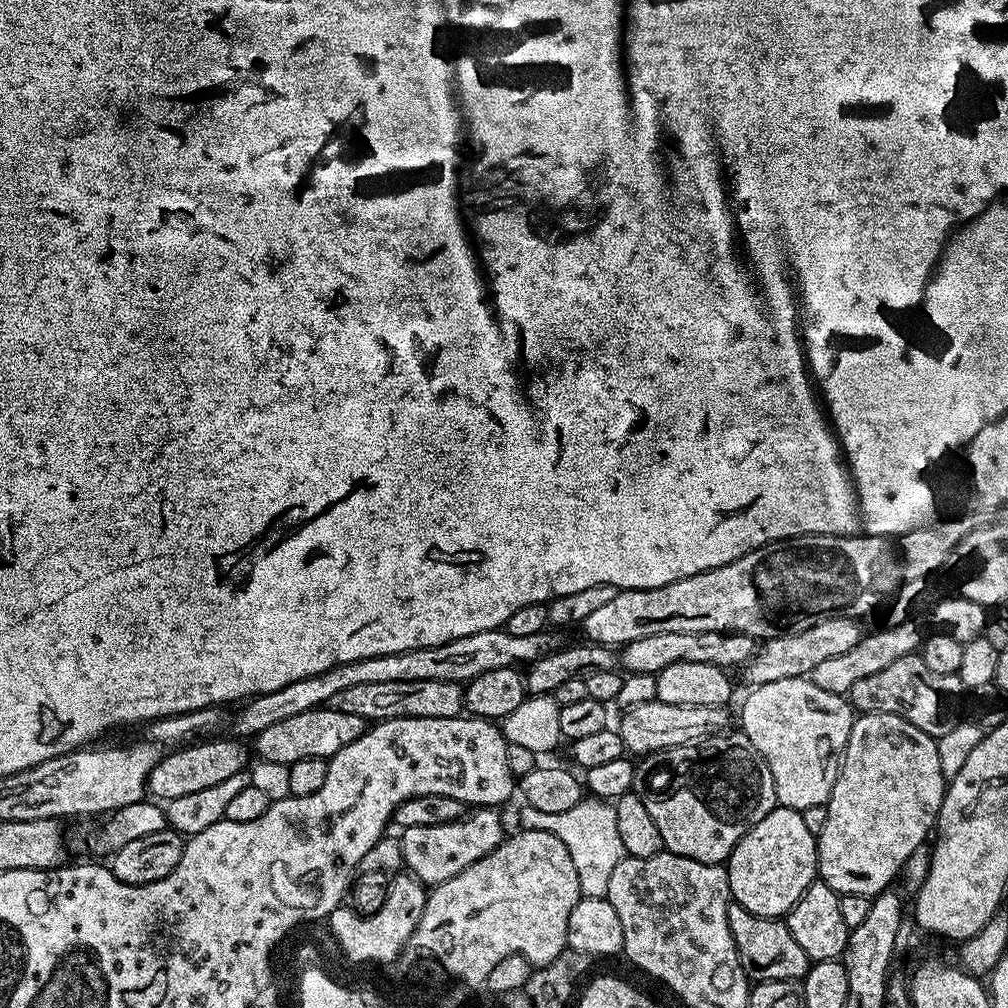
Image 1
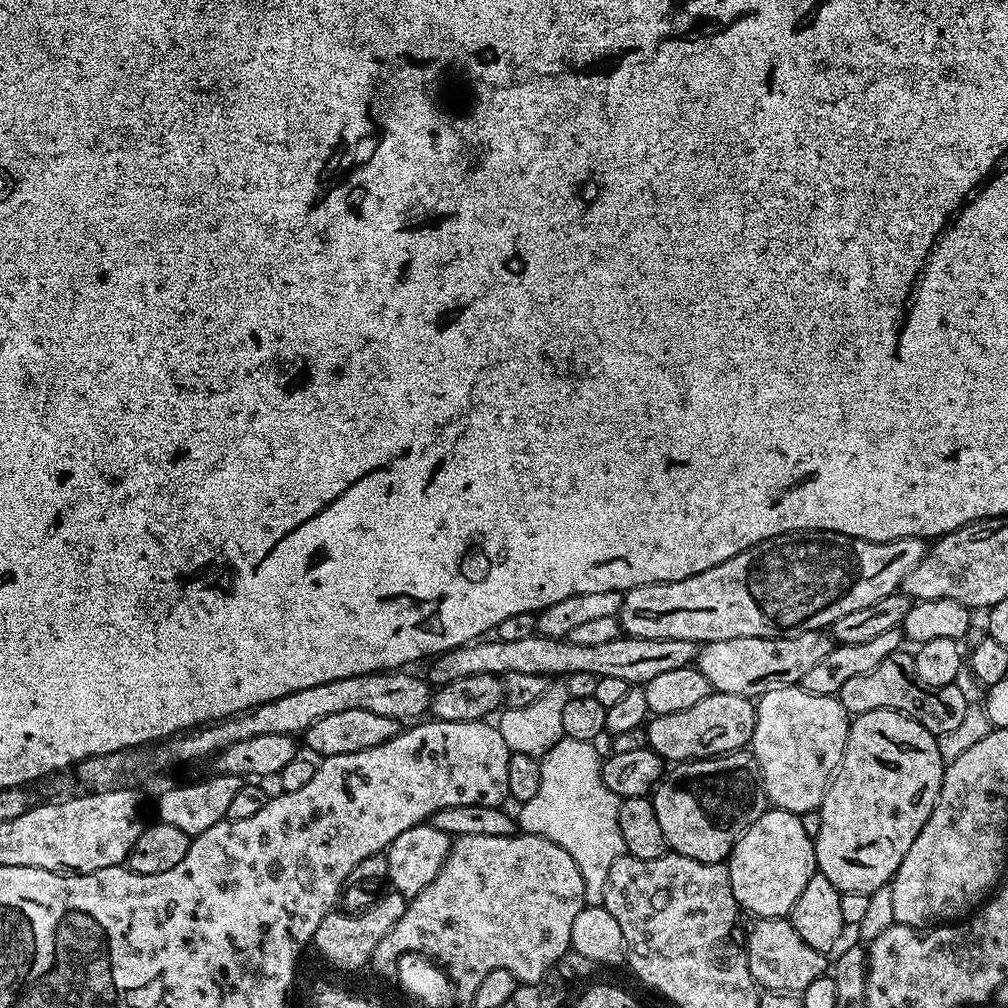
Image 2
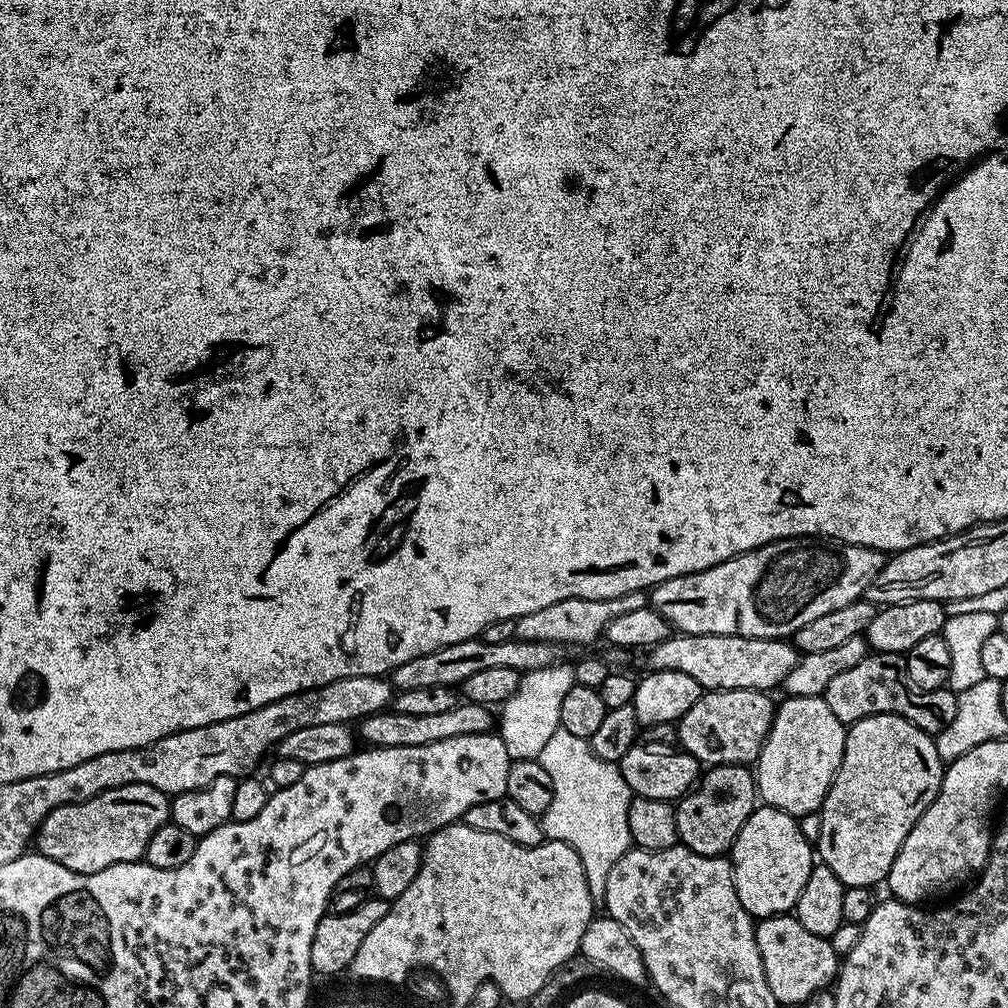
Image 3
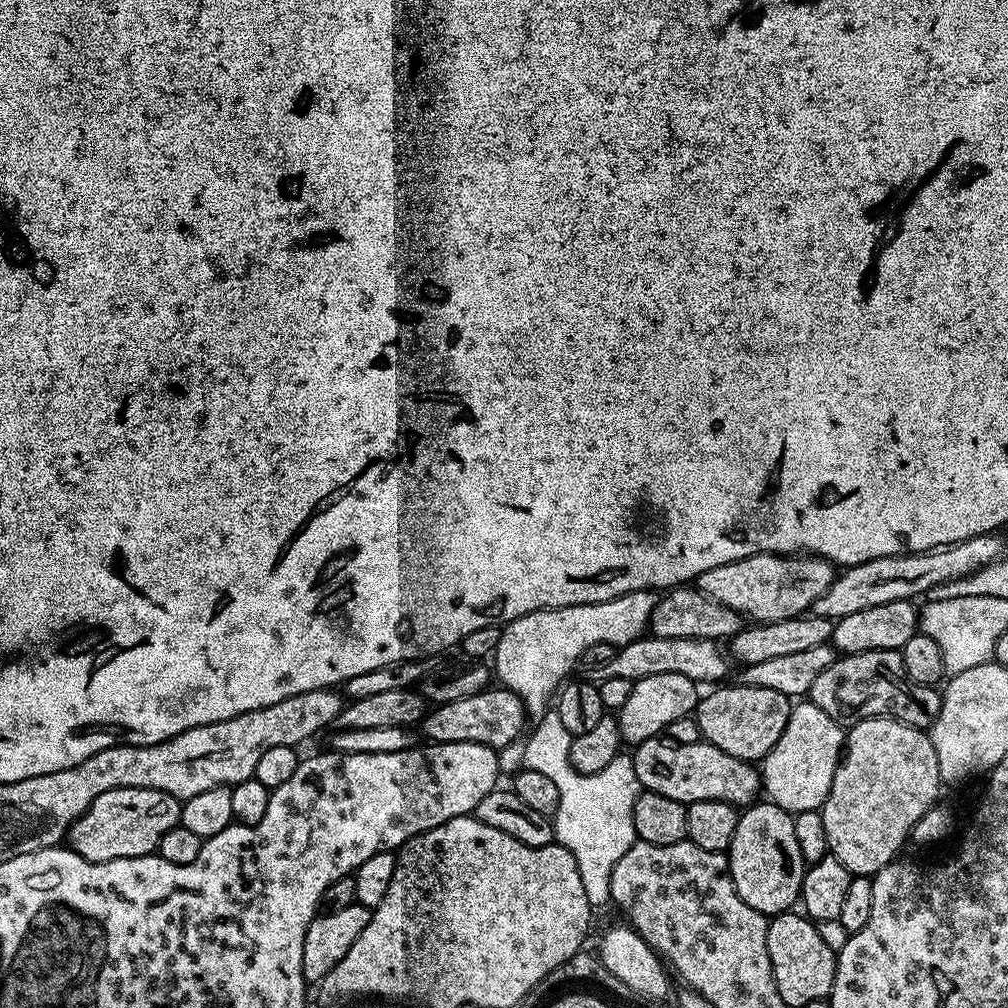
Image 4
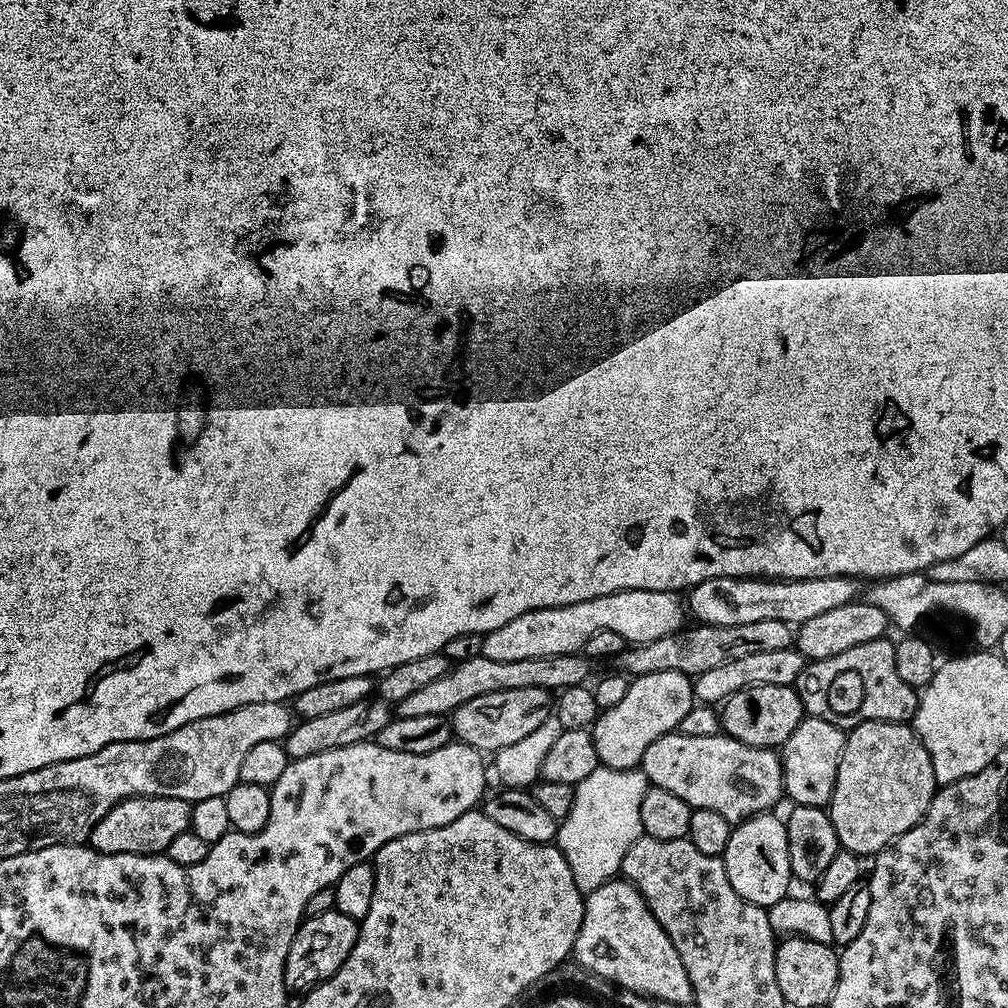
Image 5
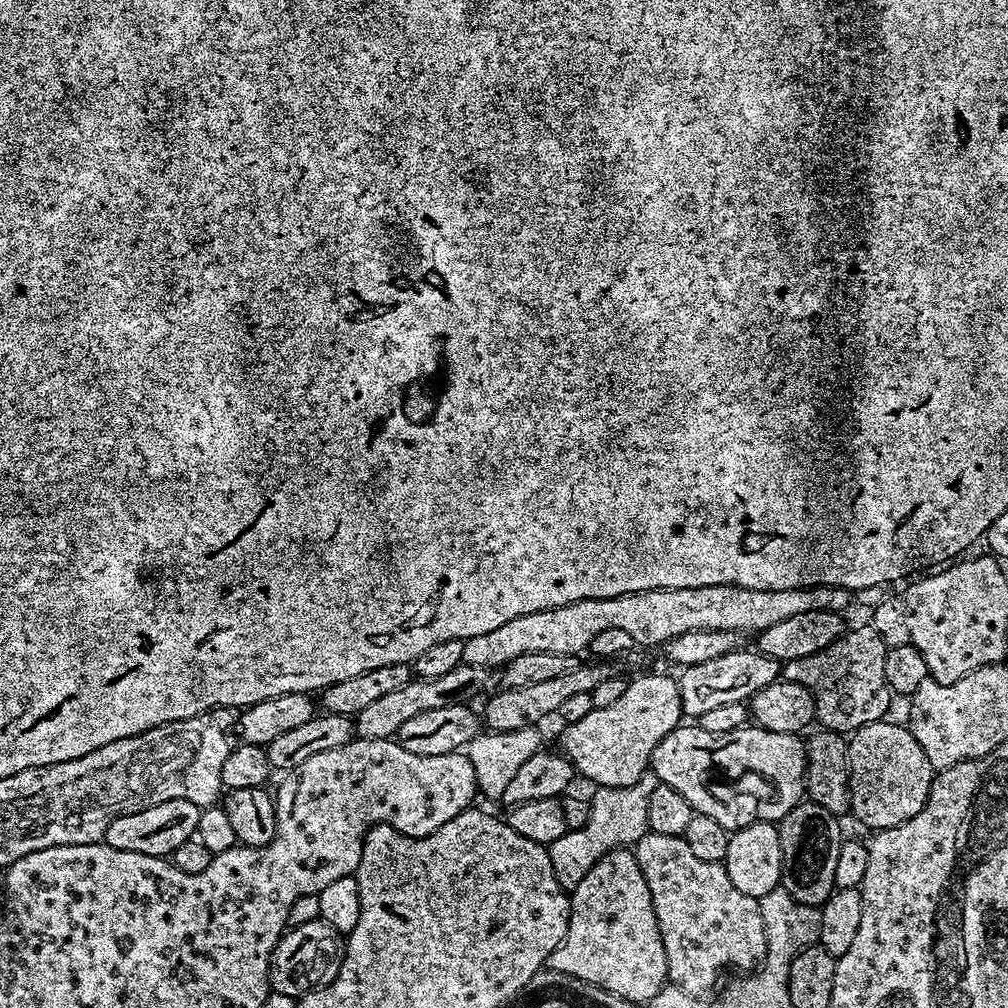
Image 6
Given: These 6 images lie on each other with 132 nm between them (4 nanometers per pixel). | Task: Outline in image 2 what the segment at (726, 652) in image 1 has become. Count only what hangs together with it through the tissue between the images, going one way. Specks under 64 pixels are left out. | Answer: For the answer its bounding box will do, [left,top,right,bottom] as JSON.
[544,634,697,686]

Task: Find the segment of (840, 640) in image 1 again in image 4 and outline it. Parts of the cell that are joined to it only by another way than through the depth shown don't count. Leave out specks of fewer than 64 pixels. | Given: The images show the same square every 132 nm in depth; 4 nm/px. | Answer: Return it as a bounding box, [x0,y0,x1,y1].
[596,634,730,685]

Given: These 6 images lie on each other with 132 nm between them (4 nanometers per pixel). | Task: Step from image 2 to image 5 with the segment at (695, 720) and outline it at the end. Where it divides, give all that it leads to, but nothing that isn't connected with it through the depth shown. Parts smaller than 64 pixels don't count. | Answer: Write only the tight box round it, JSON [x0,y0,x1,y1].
[719,684,805,750]

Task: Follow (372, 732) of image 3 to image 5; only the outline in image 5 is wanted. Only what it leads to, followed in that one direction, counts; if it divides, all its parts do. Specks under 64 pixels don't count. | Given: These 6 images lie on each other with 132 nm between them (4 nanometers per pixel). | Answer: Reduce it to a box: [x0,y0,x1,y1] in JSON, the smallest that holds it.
[450,688,554,754]

